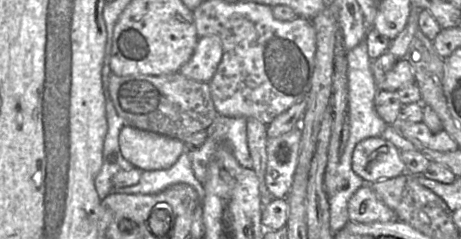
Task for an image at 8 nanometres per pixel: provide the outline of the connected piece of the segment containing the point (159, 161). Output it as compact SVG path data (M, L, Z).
M124 126L119 134L122 156L141 171L170 168L186 150L176 138Z

